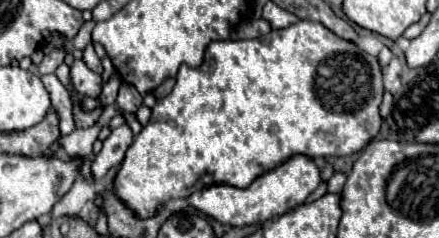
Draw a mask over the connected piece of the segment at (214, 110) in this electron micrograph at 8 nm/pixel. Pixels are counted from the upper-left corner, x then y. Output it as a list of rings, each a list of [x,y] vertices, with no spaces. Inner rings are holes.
[[[297,21],[295,25],[287,27],[287,29],[279,29],[279,31],[271,31],[261,39],[249,39],[249,41],[213,41],[207,49],[205,49],[205,59],[199,67],[189,67],[189,65],[181,65],[179,73],[177,73],[177,83],[173,87],[173,91],[165,97],[159,99],[157,105],[153,107],[153,115],[149,119],[149,123],[141,129],[139,135],[135,135],[133,143],[129,145],[125,159],[119,167],[119,171],[115,173],[113,179],[113,191],[117,195],[117,199],[133,211],[135,217],[139,219],[149,219],[153,215],[159,213],[159,209],[171,201],[171,199],[185,199],[191,193],[199,191],[201,187],[207,189],[211,185],[231,185],[237,189],[243,189],[247,185],[251,185],[251,181],[267,171],[271,171],[273,167],[281,165],[283,161],[287,161],[291,155],[307,155],[311,159],[317,157],[341,157],[341,155],[353,155],[357,151],[361,151],[381,129],[381,115],[379,115],[379,107],[381,107],[381,95],[383,95],[383,81],[381,81],[381,67],[377,63],[377,57],[367,55],[365,51],[361,51],[355,43],[343,41],[339,37],[335,37],[327,27],[323,27],[321,23],[315,21]]]

